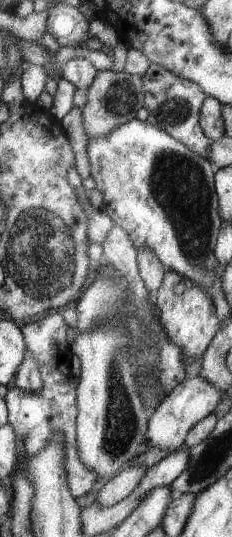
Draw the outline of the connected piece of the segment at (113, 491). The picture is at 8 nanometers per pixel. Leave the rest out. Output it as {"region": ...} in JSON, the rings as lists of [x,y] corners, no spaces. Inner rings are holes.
{"region":[[[126,467],[113,478],[102,483],[98,488],[98,501],[103,507],[111,507],[112,505],[122,502],[127,496],[130,496],[134,489],[140,484],[145,477],[149,468]]]}

